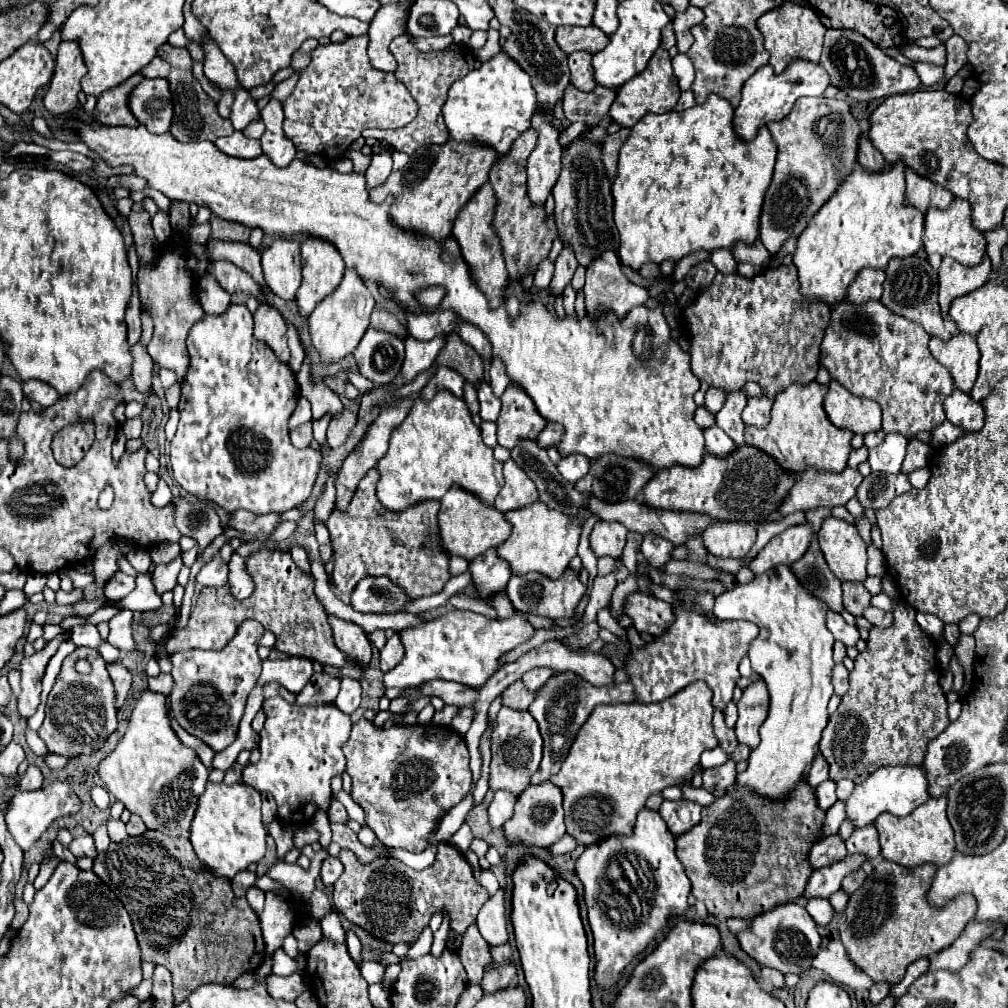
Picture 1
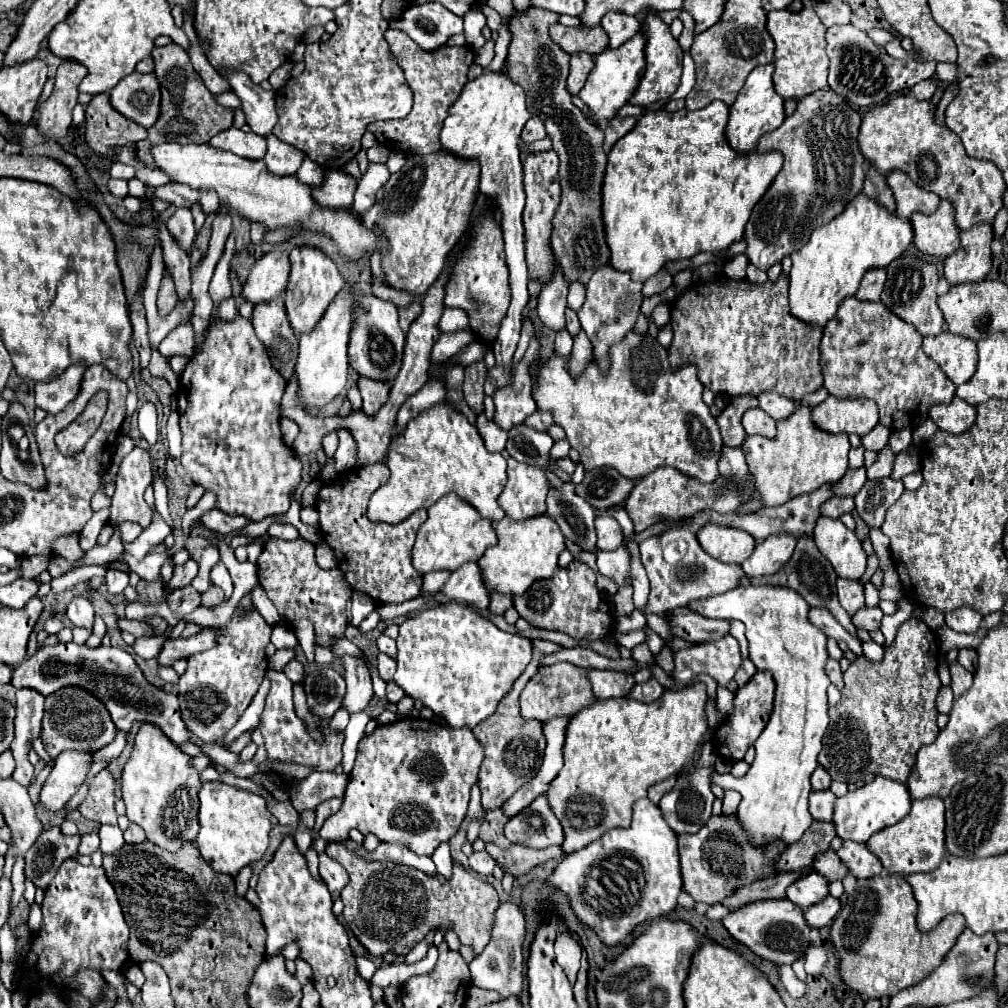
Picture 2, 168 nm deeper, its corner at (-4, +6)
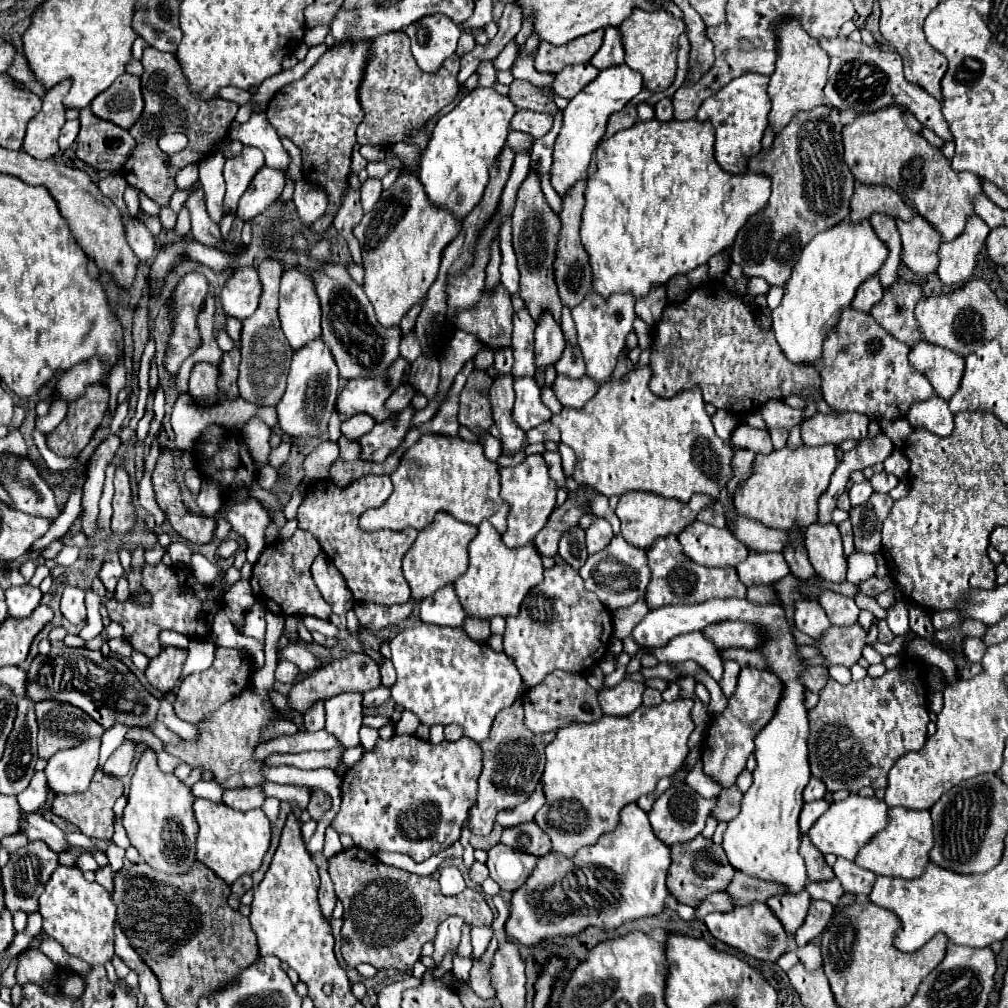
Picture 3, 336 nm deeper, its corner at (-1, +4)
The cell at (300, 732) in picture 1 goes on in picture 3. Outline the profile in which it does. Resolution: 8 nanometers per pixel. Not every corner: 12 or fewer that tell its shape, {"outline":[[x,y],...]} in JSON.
{"outline":[[255,603],[243,627],[243,635],[264,642],[265,609]]}

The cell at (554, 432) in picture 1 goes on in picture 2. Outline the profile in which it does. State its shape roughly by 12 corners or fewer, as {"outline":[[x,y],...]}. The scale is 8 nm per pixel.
{"outline":[[534,411],[524,425],[536,431],[548,429],[546,415]]}

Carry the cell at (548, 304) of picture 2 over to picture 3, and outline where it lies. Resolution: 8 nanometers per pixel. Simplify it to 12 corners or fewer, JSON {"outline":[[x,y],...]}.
{"outline":[[543,311],[537,319],[537,367],[559,361],[565,347],[561,325]]}

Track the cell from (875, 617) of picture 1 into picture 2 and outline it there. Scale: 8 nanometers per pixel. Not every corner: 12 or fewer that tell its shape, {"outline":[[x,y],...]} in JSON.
{"outline":[[864,607],[852,615],[856,629],[880,629],[880,607]]}

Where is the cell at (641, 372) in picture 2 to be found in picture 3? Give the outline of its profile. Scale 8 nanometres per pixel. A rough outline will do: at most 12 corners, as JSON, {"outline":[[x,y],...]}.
{"outline":[[651,367],[551,417],[599,493],[719,495],[733,449]]}

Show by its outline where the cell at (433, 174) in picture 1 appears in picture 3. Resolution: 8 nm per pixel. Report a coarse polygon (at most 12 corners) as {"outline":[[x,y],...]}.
{"outline":[[401,173],[353,229],[383,327],[433,285],[461,219]]}

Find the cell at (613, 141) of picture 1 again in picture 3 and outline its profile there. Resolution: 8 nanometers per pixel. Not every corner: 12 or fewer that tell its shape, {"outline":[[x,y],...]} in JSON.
{"outline":[[629,103],[611,115],[605,139],[633,127],[637,109]]}

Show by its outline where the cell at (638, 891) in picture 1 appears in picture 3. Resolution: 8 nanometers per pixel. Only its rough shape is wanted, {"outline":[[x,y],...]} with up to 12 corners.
{"outline":[[631,803],[621,825],[547,853],[513,893],[509,939],[659,915],[671,849]]}

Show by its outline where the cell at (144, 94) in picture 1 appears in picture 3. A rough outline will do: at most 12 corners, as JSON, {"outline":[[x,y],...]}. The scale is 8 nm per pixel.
{"outline":[[123,73],[93,99],[97,117],[123,129],[143,111],[141,79]]}

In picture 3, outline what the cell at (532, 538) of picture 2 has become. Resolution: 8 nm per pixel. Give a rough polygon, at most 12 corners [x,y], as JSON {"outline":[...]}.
{"outline":[[491,523],[469,545],[455,591],[469,617],[509,617],[545,567]]}

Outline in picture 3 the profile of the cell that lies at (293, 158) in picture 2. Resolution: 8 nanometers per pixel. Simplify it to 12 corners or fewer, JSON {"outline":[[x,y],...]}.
{"outline":[[267,165],[239,199],[237,217],[251,221],[281,195],[287,177]]}

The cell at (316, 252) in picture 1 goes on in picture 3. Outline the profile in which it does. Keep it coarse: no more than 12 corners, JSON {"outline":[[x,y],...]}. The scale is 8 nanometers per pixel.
{"outline":[[297,265],[281,277],[279,319],[293,349],[321,335],[315,281]]}

